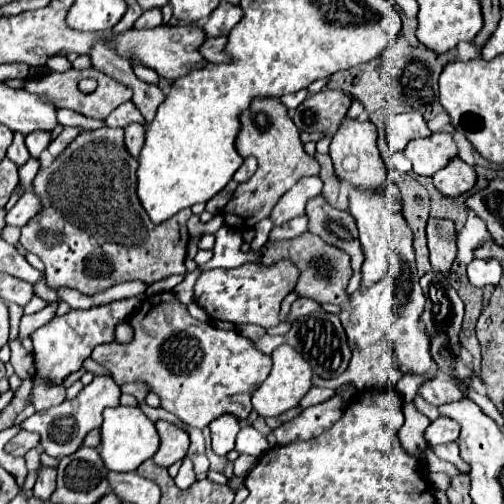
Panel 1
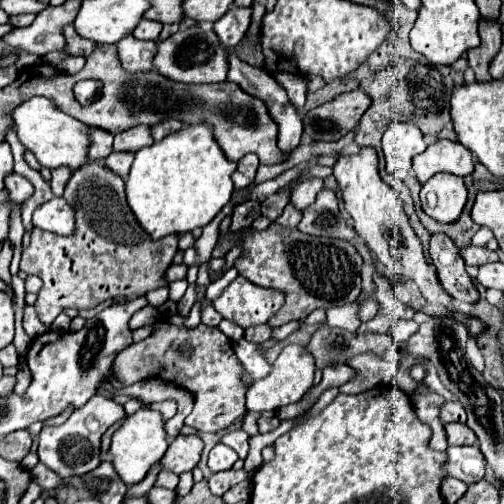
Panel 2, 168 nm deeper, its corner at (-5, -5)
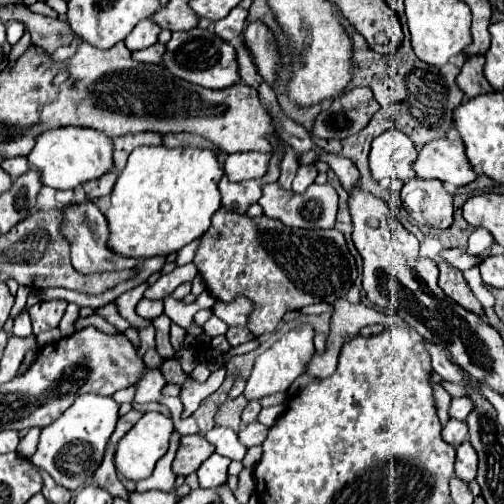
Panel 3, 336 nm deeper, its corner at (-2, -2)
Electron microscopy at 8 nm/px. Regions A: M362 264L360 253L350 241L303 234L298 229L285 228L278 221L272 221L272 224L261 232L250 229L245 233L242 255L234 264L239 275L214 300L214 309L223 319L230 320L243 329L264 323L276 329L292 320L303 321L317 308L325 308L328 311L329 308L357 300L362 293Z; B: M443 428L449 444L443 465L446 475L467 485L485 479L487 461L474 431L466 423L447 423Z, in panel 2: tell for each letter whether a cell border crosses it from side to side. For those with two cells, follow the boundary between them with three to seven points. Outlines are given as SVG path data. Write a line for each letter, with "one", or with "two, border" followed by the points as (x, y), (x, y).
A: two, border (239, 275), (260, 286), (279, 289), (285, 294), (283, 304), (268, 322)
B: two, border (476, 444), (462, 445), (449, 446)

